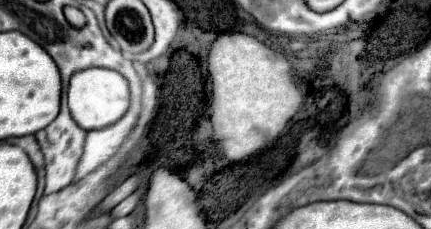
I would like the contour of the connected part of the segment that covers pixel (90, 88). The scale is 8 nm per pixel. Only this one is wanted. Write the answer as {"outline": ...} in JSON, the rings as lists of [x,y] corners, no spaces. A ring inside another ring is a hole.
{"outline":[[[112,69],[78,71],[70,79],[68,107],[70,107],[72,117],[76,119],[76,123],[80,123],[80,127],[84,127],[86,131],[110,127],[116,121],[120,121],[124,117],[124,113],[128,111],[128,107],[130,107],[130,87],[128,87],[128,81],[120,73],[116,73]]]}

